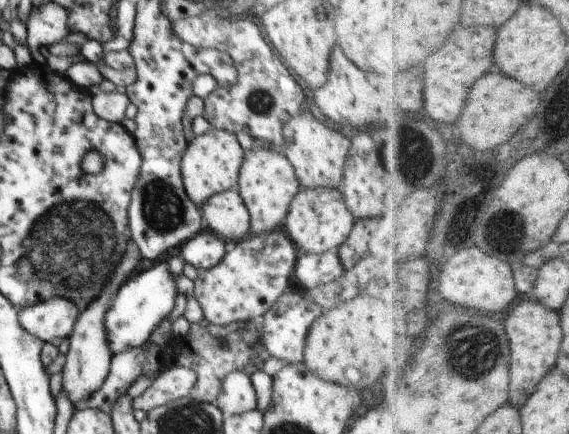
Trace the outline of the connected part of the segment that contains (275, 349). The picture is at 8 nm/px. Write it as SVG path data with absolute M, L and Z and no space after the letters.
M289 290L281 295L275 301L275 305L262 315L263 329L260 331L260 337L269 355L291 365L304 363L307 333L309 333L311 323L319 319L321 315L323 315L321 307L308 300L304 293Z

